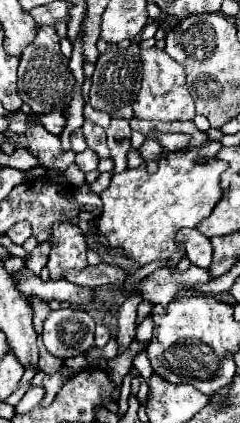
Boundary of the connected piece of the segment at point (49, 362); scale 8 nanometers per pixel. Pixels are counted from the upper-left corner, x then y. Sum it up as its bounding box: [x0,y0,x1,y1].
[37,335,63,372]

